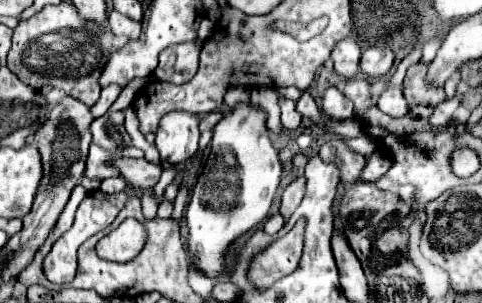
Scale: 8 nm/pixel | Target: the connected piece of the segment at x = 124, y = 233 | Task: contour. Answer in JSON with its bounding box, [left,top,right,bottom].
[99,217,145,261]

